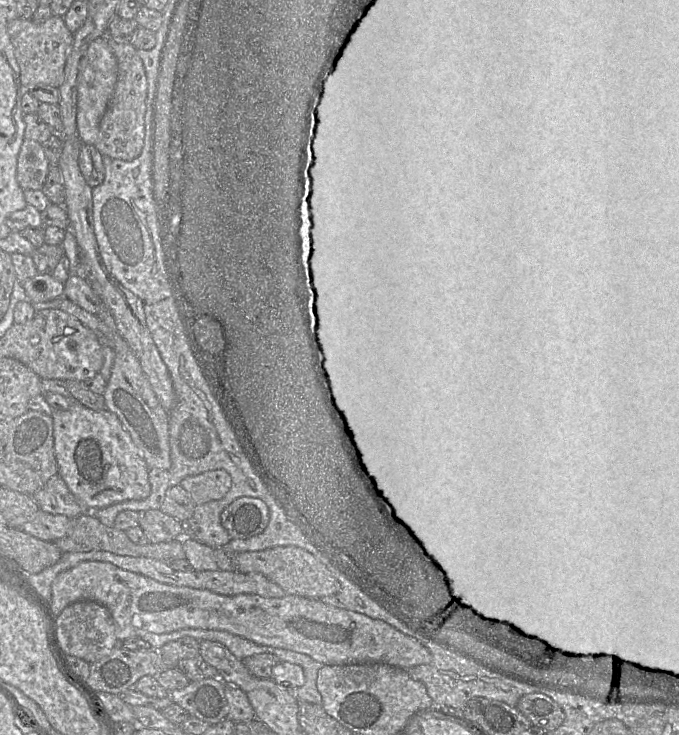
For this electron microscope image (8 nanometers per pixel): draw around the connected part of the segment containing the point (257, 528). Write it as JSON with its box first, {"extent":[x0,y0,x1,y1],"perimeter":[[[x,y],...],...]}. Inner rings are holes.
{"extent":[220,497,269,540],"perimeter":[[[240,497],[222,511],[220,520],[231,539],[245,540],[263,532],[269,513],[260,499]]]}

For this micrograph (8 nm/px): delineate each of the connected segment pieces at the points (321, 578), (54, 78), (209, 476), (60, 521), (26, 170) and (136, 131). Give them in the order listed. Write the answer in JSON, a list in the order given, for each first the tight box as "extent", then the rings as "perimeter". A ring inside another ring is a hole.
[{"extent":[236,546,339,598],"perimeter":[[[294,546],[274,547],[262,551],[241,552],[236,554],[237,571],[257,572],[279,585],[286,595],[299,595],[307,598],[321,598],[335,594],[339,582],[328,569],[309,552]]]},{"extent":[7,16,74,88],"perimeter":[[[51,16],[42,23],[34,23],[32,19],[15,18],[8,22],[7,31],[17,64],[20,68],[22,85],[24,87],[31,87],[36,84],[45,84],[59,88],[64,80],[65,65],[74,40],[74,34],[67,28],[63,17]]]},{"extent":[179,470,231,505],"perimeter":[[[212,470],[195,476],[186,477],[179,485],[190,495],[195,505],[202,505],[222,499],[231,487],[231,478],[224,470]]]},{"extent":[20,509,71,542],"perimeter":[[[39,509],[34,518],[24,523],[20,529],[38,539],[54,542],[69,532],[71,518]]]},{"extent":[16,139,49,190],"perimeter":[[[24,139],[17,157],[16,179],[19,186],[23,190],[41,190],[49,167],[42,144]]]},{"extent":[95,34,147,161],"perimeter":[[[108,34],[105,37],[114,53],[118,65],[118,77],[114,92],[100,121],[99,135],[95,143],[102,156],[131,161],[142,152],[145,137],[145,112],[147,77],[137,49],[129,43],[119,43]]]}]

